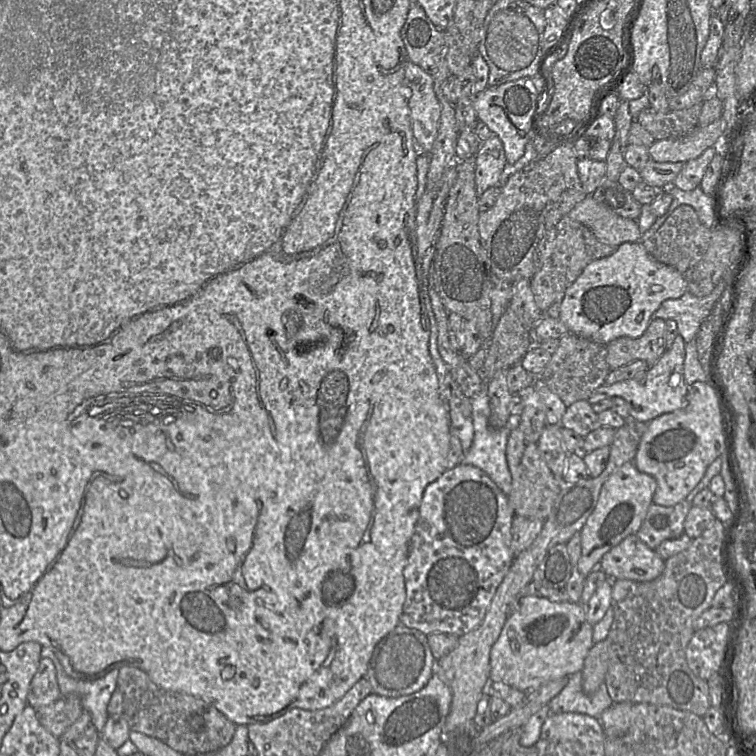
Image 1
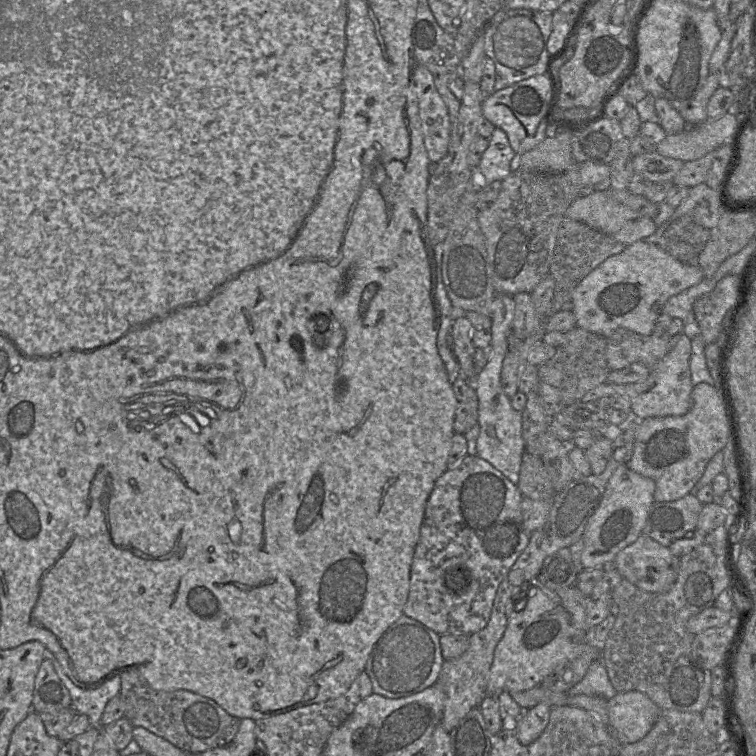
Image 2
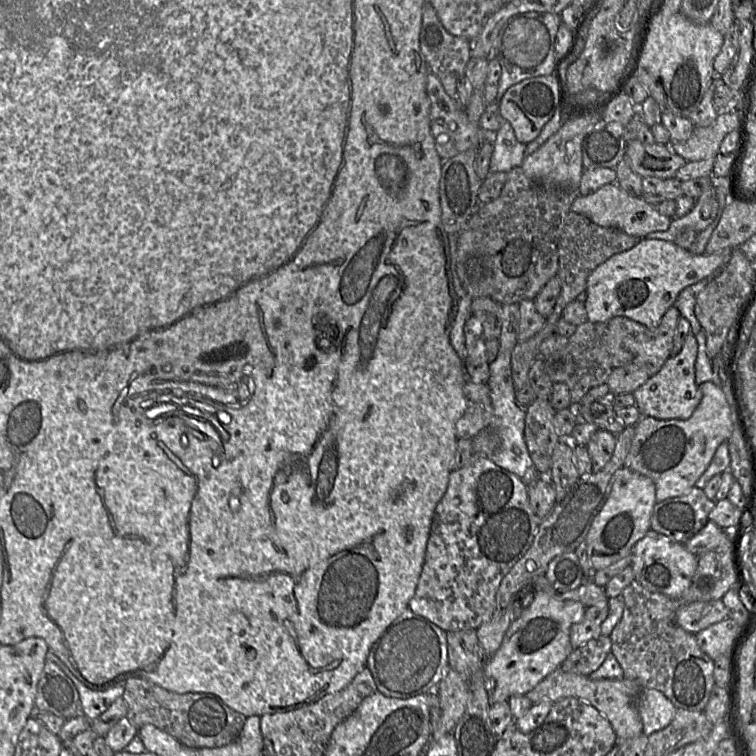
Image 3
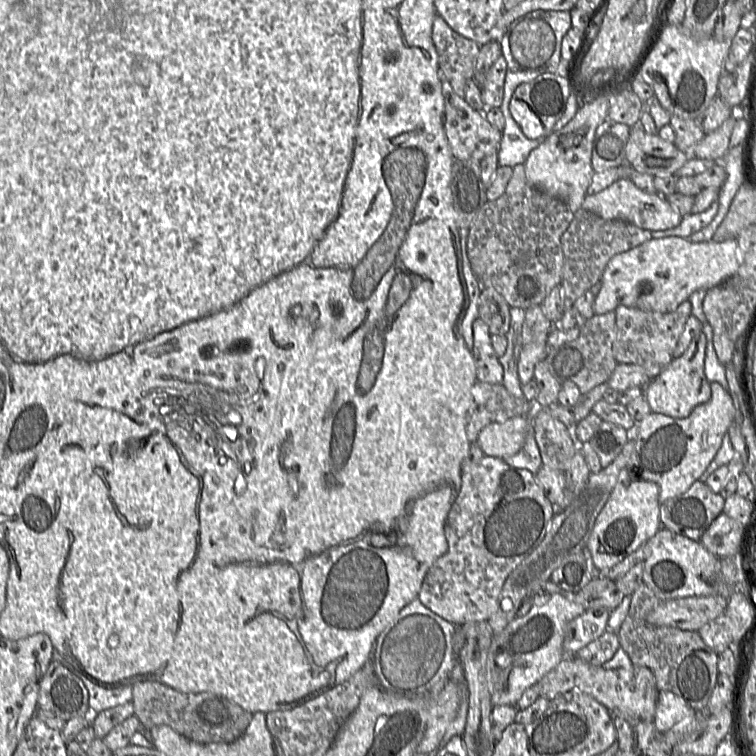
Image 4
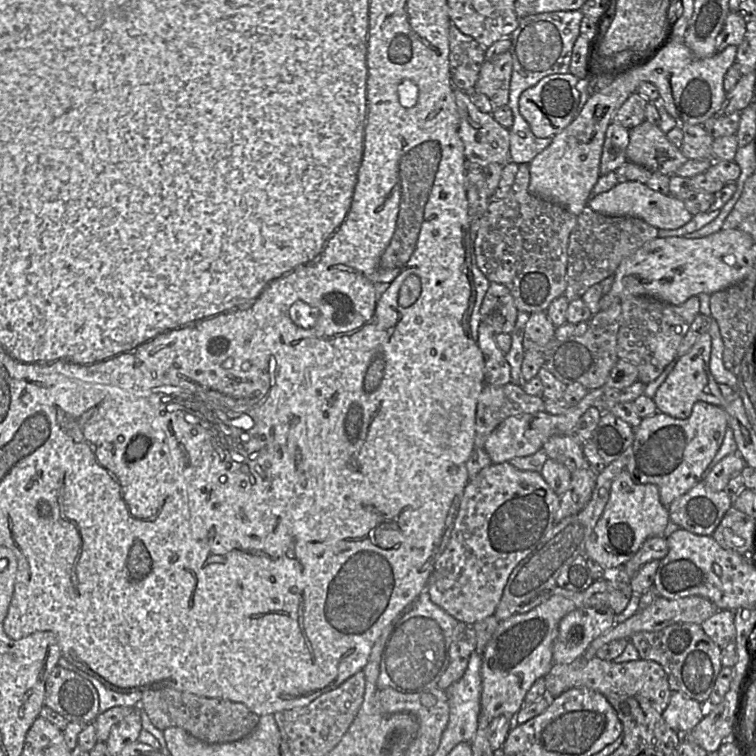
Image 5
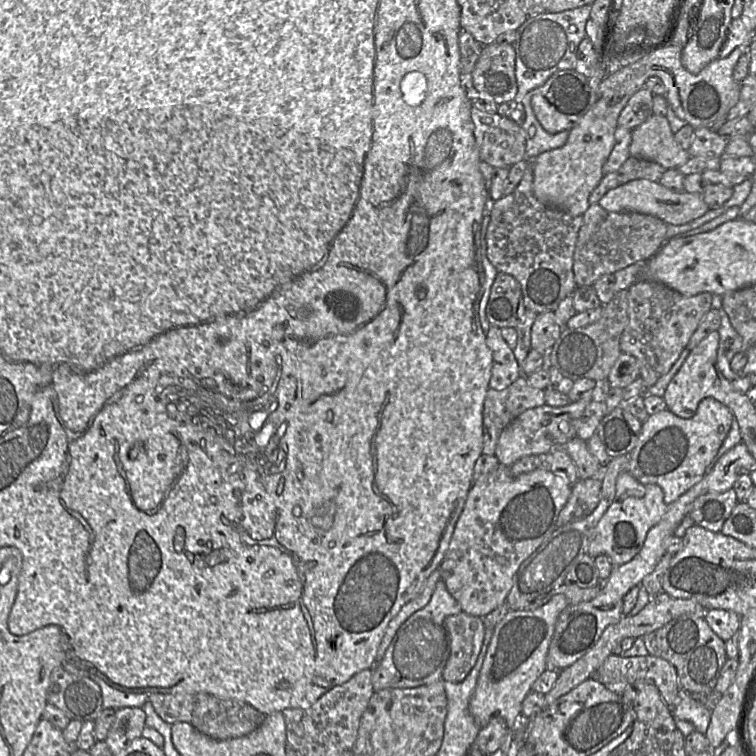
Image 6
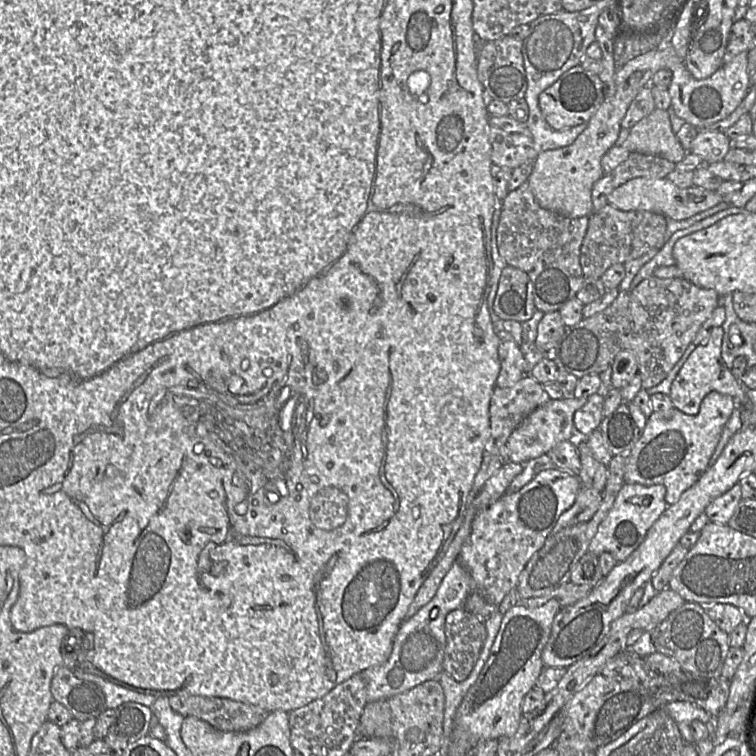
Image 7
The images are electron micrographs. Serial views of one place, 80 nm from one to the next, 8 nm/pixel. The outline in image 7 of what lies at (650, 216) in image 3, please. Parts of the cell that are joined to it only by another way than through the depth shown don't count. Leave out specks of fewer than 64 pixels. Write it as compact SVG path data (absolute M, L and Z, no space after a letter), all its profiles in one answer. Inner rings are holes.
M638 177L615 188L608 196L608 205L622 211L649 211L664 215L673 220L685 220L722 202L721 195L716 190L692 186L679 188L667 178Z

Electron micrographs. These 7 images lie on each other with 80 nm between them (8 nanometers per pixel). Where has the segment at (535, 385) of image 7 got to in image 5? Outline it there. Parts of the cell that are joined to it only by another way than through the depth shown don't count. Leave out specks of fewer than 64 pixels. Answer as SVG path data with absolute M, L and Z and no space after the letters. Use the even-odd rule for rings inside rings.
M485 384L476 405L474 447L483 448L492 431L505 419L544 410L541 396L527 394L522 385Z

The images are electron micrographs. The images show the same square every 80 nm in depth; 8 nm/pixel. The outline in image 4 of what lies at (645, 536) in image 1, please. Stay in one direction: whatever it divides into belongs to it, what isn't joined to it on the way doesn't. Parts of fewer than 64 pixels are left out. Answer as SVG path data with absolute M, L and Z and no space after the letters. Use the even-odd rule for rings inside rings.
M697 480L686 492L660 505L661 528L700 541L710 524L723 512L725 500L720 493L714 493L706 483Z

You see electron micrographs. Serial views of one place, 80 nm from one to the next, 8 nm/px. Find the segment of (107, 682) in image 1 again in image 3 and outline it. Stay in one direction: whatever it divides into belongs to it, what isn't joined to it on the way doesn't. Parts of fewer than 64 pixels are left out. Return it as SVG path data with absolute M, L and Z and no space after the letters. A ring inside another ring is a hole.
M48 649L46 661L52 662L71 679L80 695L81 713L91 722L97 719L109 706L124 693L125 683L121 682L106 690L92 690L78 681L60 659Z

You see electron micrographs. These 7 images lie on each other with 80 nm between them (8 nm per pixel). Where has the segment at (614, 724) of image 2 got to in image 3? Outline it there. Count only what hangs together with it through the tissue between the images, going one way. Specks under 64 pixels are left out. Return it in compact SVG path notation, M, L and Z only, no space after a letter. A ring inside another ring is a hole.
M642 688L637 698L637 708L642 721L642 732L647 736L668 726L677 708L660 691Z

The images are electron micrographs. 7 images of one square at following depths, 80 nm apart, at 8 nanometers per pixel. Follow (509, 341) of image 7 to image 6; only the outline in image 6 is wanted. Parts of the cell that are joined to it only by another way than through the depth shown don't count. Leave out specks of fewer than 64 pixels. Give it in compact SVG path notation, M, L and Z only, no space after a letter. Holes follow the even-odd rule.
M490 326L486 332L486 344L491 350L493 358L489 387L503 390L522 375L521 367L513 350L503 339L499 328Z

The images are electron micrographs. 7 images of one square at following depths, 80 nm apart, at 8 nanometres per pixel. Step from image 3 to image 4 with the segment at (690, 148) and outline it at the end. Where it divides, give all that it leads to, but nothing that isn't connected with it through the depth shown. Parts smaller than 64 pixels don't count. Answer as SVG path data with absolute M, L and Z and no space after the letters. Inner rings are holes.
M729 117L720 127L705 134L694 146L692 157L721 161L728 150L732 130L737 122L736 117Z

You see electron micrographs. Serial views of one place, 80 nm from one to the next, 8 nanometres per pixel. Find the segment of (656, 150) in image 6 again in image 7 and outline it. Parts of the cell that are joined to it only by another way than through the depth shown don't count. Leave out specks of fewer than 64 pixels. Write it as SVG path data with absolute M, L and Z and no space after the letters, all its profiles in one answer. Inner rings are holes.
M658 108L632 127L628 148L630 152L660 156L675 164L687 154L672 130L668 112Z

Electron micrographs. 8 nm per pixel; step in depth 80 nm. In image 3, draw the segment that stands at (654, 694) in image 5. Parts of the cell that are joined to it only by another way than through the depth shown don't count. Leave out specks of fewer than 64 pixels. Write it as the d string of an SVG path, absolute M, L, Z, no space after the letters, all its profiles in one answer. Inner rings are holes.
M560 667L548 674L526 696L533 704L541 701L552 703L566 697L581 699L597 708L611 723L617 740L634 738L642 733L642 721L637 708L637 698L642 687L633 680L622 679L591 679L589 676L569 673Z

